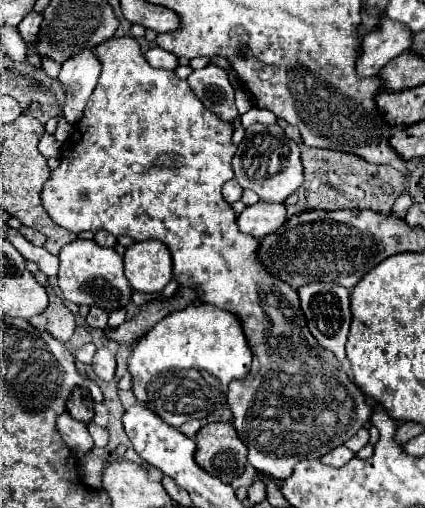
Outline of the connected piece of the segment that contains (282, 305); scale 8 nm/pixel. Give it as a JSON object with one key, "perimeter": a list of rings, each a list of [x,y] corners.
{"perimeter":[[[121,37],[121,39],[109,39],[107,43],[103,45],[97,45],[95,47],[95,55],[99,57],[101,65],[103,65],[103,73],[99,77],[99,83],[95,87],[95,91],[91,93],[89,101],[87,101],[87,107],[83,111],[83,119],[75,123],[75,131],[73,135],[65,141],[63,145],[63,151],[61,151],[61,165],[59,169],[51,171],[51,177],[49,181],[45,183],[43,187],[43,193],[41,193],[41,199],[43,199],[43,207],[47,209],[49,217],[73,231],[73,233],[83,233],[83,231],[109,231],[111,235],[115,237],[121,237],[121,235],[129,235],[133,237],[135,241],[147,241],[147,239],[157,239],[157,241],[163,241],[169,249],[171,249],[171,255],[173,255],[173,275],[175,279],[179,281],[179,285],[191,285],[199,291],[199,299],[205,301],[205,303],[213,303],[221,309],[227,309],[231,313],[235,313],[241,323],[243,323],[243,331],[245,331],[245,337],[247,337],[247,343],[253,351],[253,365],[251,365],[251,371],[249,375],[243,379],[243,381],[233,381],[229,385],[229,393],[227,393],[227,401],[229,401],[229,409],[233,413],[233,425],[239,433],[239,439],[247,445],[249,449],[249,455],[247,455],[247,461],[259,471],[259,473],[269,473],[277,479],[283,479],[283,477],[289,477],[293,473],[293,467],[295,463],[303,461],[303,459],[319,459],[321,455],[329,453],[331,449],[343,445],[347,439],[351,439],[367,421],[369,421],[369,415],[371,415],[371,407],[367,405],[363,393],[359,391],[359,387],[347,377],[343,365],[335,359],[335,355],[331,355],[327,349],[321,349],[321,345],[315,343],[313,335],[309,333],[307,329],[307,323],[305,323],[305,317],[299,309],[299,297],[297,297],[297,291],[293,291],[289,285],[285,285],[283,281],[277,281],[273,279],[263,267],[261,263],[257,261],[255,257],[255,251],[259,247],[259,243],[251,237],[251,235],[245,235],[241,231],[237,231],[237,223],[235,223],[235,211],[231,209],[231,205],[221,197],[221,187],[225,181],[233,179],[233,169],[231,169],[231,159],[237,151],[237,147],[231,143],[231,135],[233,135],[233,127],[231,123],[223,123],[219,121],[211,111],[203,109],[203,103],[193,95],[193,91],[189,89],[187,81],[181,81],[173,71],[163,71],[163,69],[153,69],[145,57],[141,55],[141,47],[135,39],[131,37]]]}

